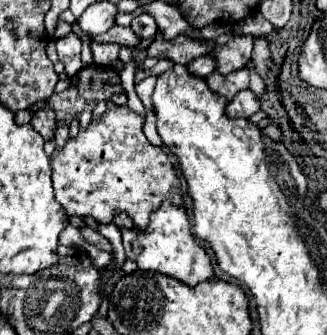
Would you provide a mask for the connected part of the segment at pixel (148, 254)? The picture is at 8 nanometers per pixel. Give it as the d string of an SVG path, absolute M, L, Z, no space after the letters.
M162 202L158 210L150 214L150 224L144 230L124 230L124 250L126 258L136 262L140 270L154 270L176 280L182 280L188 286L196 286L198 282L214 278L212 260L206 250L196 242L190 222L186 218L186 210Z

